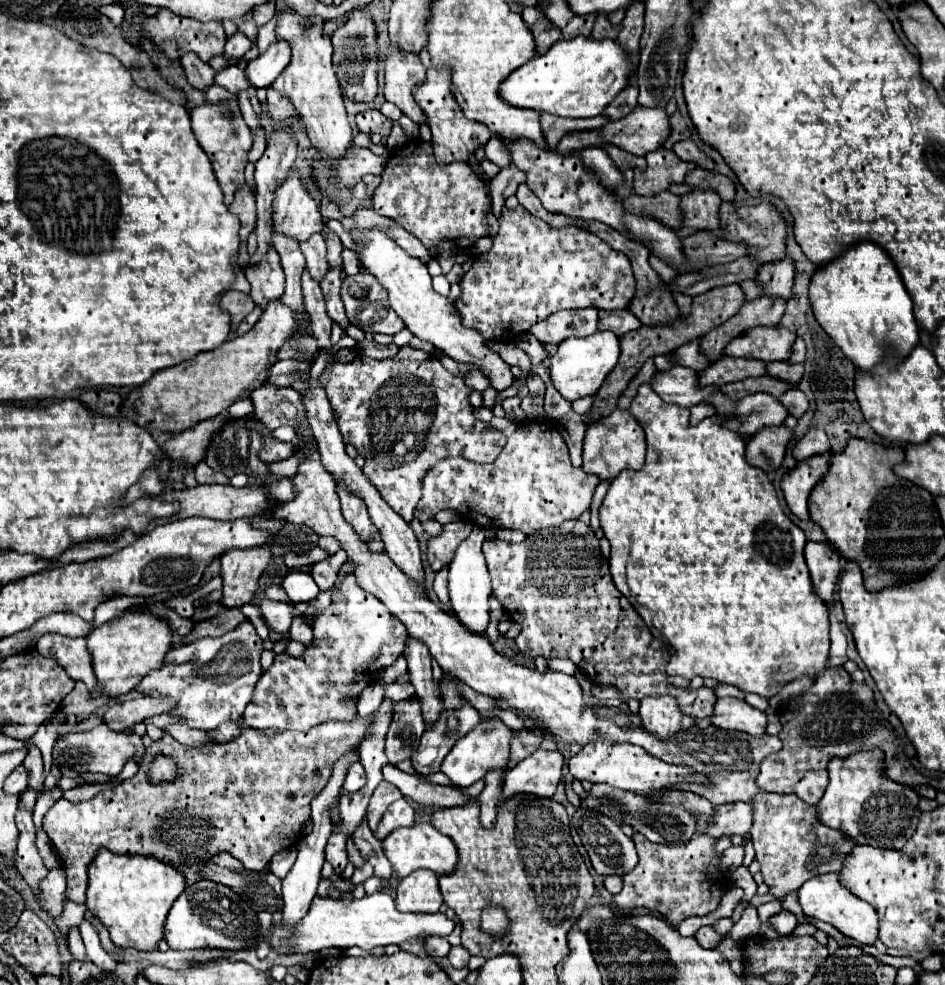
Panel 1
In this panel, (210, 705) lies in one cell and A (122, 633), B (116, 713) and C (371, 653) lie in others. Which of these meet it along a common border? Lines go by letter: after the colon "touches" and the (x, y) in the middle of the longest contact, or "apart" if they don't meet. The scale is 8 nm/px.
A: touches (155, 669)
B: touches (164, 696)
C: touches (251, 696)

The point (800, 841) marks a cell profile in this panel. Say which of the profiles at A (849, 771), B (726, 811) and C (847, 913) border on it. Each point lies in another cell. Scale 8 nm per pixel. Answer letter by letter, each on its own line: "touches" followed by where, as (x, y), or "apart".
A: touches (833, 828)
B: touches (752, 816)
C: touches (816, 876)

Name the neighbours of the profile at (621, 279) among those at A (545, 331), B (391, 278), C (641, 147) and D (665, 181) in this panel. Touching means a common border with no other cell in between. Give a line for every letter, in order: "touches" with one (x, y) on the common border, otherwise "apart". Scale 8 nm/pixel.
A: touches (563, 309)
B: touches (468, 326)
C: apart
D: apart

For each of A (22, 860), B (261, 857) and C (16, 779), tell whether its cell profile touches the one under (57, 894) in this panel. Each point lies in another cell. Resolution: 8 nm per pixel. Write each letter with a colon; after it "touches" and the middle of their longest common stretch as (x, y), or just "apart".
A: touches (40, 883)
B: touches (66, 883)
C: apart

